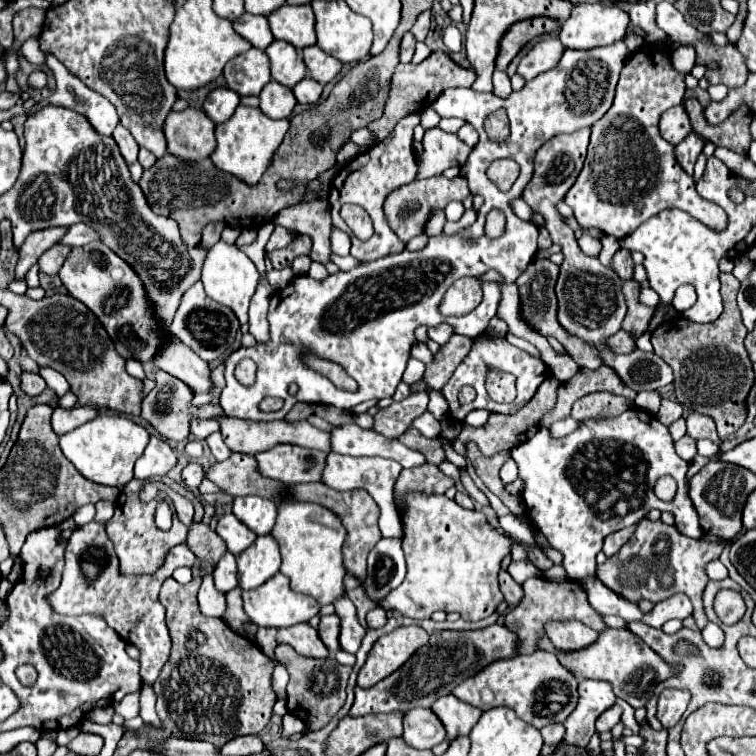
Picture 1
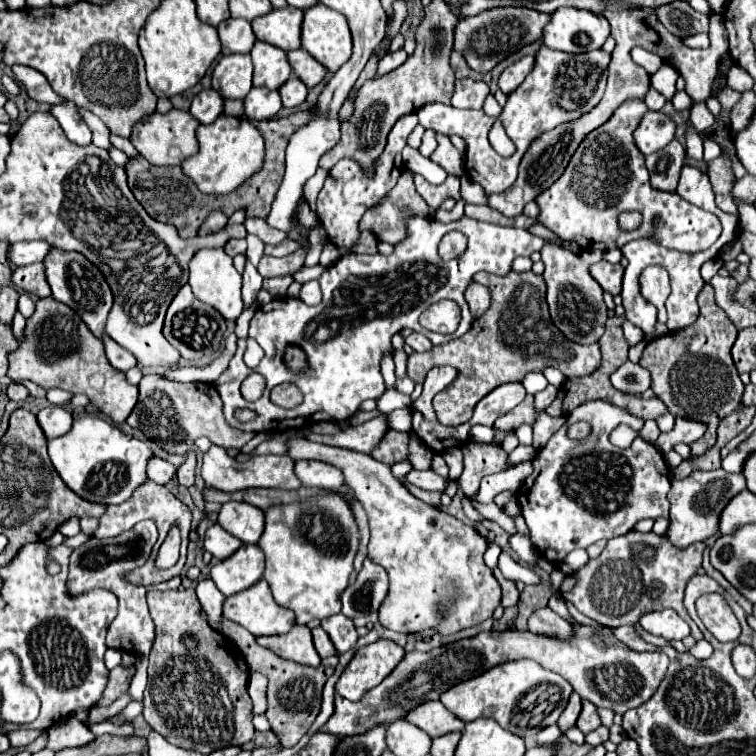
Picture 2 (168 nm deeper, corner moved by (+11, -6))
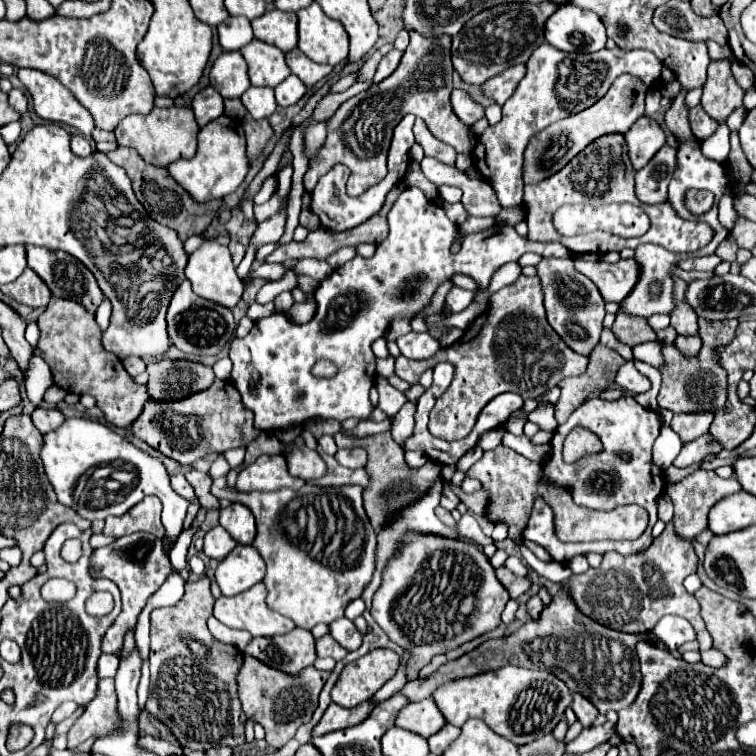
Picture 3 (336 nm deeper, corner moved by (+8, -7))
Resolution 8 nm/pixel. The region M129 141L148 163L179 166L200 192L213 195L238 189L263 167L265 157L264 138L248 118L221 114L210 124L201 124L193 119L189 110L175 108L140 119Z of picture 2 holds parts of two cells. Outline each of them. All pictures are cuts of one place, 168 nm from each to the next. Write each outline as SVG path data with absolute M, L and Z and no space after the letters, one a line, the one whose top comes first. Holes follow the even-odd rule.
M173 108L168 113L154 112L135 123L129 141L136 151L152 165L180 166L183 159L187 159L199 151L196 137L199 125L201 123L193 119L189 110Z
M221 114L210 124L199 125L196 137L199 151L183 159L179 167L200 192L213 195L232 193L263 167L265 141L248 118Z

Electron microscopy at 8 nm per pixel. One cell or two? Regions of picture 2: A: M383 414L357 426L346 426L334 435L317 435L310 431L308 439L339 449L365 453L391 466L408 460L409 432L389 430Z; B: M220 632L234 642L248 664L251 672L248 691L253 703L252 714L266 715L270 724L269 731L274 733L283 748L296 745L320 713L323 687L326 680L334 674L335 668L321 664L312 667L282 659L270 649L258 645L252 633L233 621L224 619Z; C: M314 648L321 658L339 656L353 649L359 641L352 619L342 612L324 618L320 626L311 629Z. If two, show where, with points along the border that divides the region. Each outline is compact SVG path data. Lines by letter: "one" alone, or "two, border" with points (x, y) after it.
A: two, border (388, 429), (379, 441), (370, 453)
B: two, border (251, 673), (255, 671), (260, 672), (268, 680), (265, 713)
C: two, border (320, 625), (331, 640), (339, 654)

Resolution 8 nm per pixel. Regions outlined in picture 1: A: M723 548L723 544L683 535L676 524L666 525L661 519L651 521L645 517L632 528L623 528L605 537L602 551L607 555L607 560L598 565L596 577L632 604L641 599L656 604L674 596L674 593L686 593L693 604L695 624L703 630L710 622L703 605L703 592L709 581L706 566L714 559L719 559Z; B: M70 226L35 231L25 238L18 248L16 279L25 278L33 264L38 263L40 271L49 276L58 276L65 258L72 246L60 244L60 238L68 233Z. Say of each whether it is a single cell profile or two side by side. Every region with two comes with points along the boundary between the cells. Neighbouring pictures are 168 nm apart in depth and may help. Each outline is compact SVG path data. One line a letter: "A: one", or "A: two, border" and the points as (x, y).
A: two, border (637, 525), (631, 537), (614, 554), (607, 558)
B: two, border (59, 244), (55, 243), (50, 246), (37, 259), (38, 262)

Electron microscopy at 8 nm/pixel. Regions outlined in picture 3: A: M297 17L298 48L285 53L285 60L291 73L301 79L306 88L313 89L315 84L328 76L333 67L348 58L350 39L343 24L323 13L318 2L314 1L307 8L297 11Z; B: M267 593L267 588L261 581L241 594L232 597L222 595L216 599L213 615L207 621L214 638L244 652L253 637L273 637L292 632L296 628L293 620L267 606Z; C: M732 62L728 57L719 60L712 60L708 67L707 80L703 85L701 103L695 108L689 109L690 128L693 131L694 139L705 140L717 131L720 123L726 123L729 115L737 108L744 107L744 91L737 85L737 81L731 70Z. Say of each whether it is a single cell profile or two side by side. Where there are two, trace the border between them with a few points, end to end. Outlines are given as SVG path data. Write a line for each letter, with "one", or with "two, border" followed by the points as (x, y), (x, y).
A: two, border (298, 46), (310, 59), (332, 67)
B: two, border (213, 615), (229, 627), (246, 629), (254, 636)
C: two, border (700, 103), (703, 110), (719, 123)

